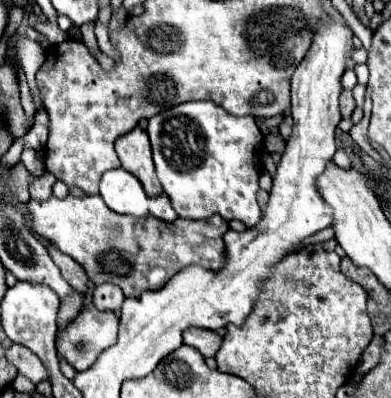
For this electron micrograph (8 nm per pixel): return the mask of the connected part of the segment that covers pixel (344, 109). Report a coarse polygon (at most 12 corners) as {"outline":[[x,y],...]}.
{"outline":[[351,90],[341,92],[341,114],[349,118],[355,110]]}

